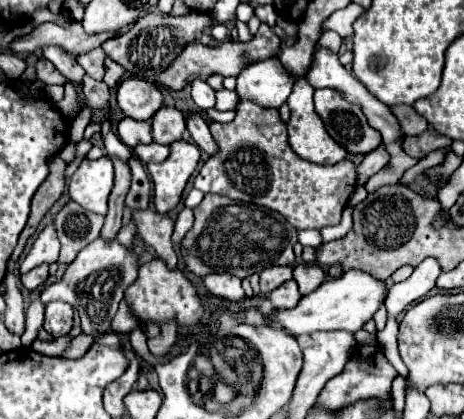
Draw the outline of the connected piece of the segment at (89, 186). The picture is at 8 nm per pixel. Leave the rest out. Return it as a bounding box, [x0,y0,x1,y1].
[70,156,114,214]

